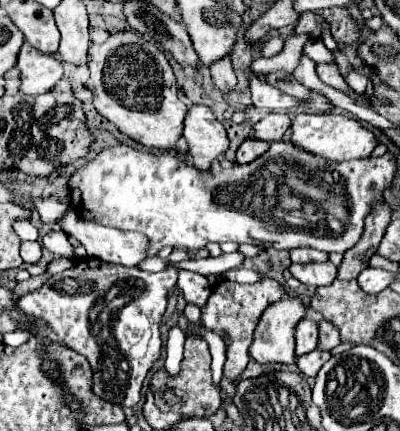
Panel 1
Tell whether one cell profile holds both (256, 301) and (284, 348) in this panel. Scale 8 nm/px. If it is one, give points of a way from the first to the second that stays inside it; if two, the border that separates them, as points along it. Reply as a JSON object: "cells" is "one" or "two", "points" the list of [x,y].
{"cells":"two","points":[[250,359],[249,348],[254,338],[255,328],[263,312],[271,304],[281,300],[288,291]]}

